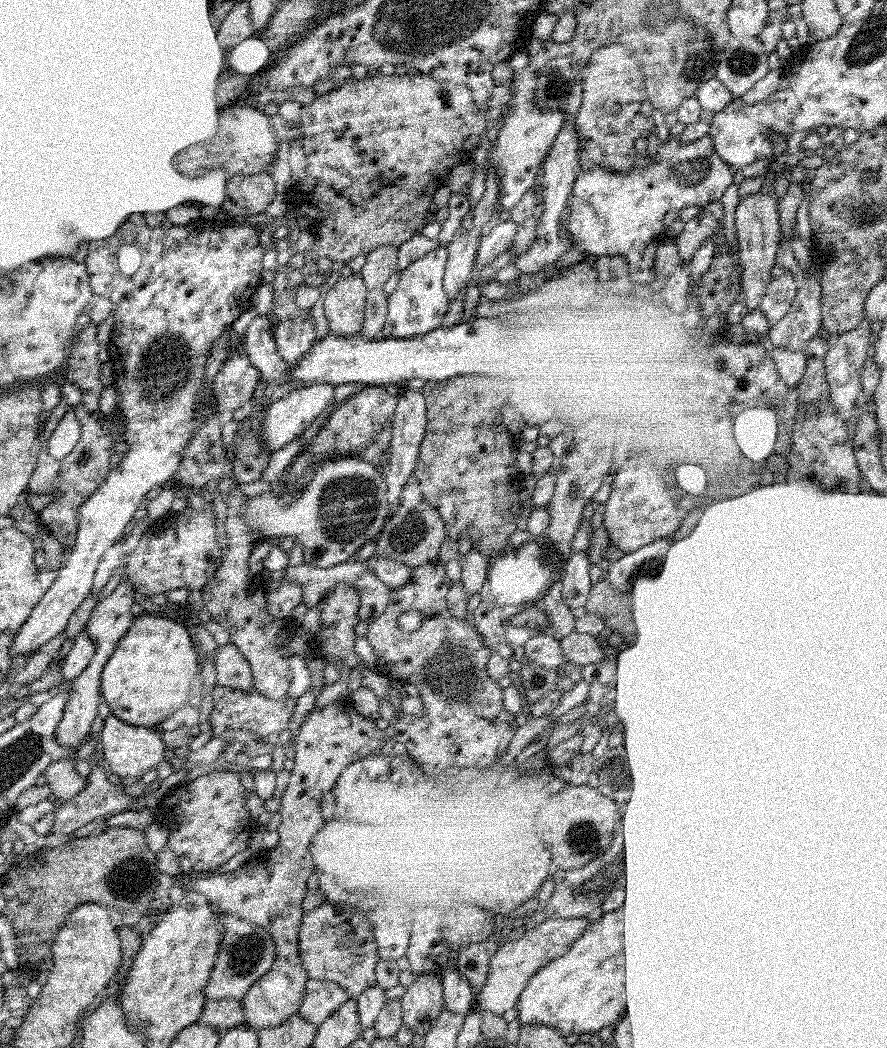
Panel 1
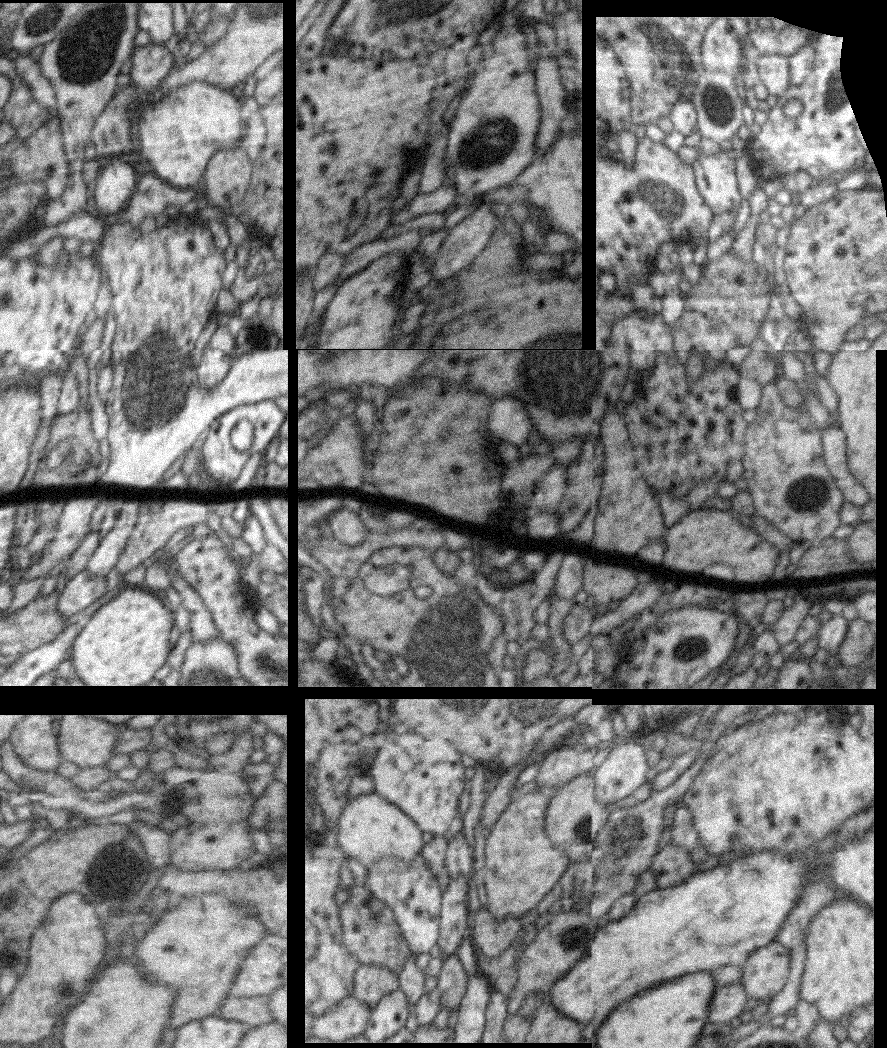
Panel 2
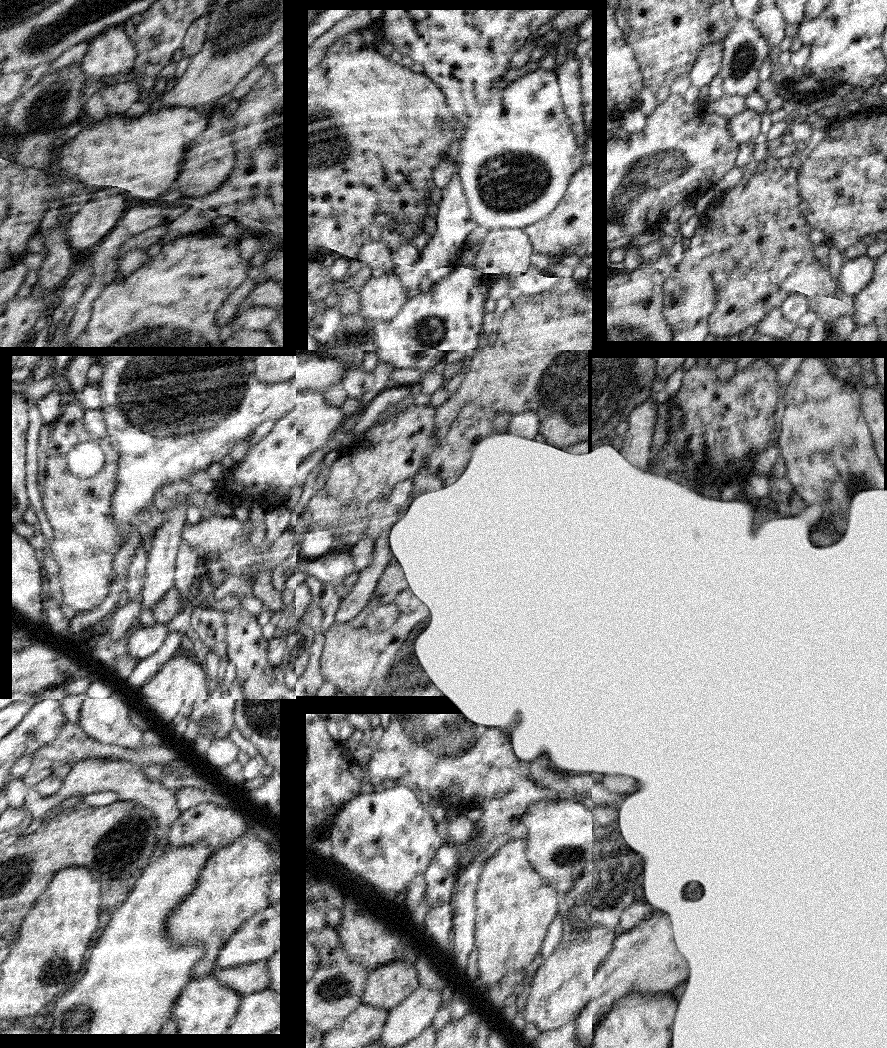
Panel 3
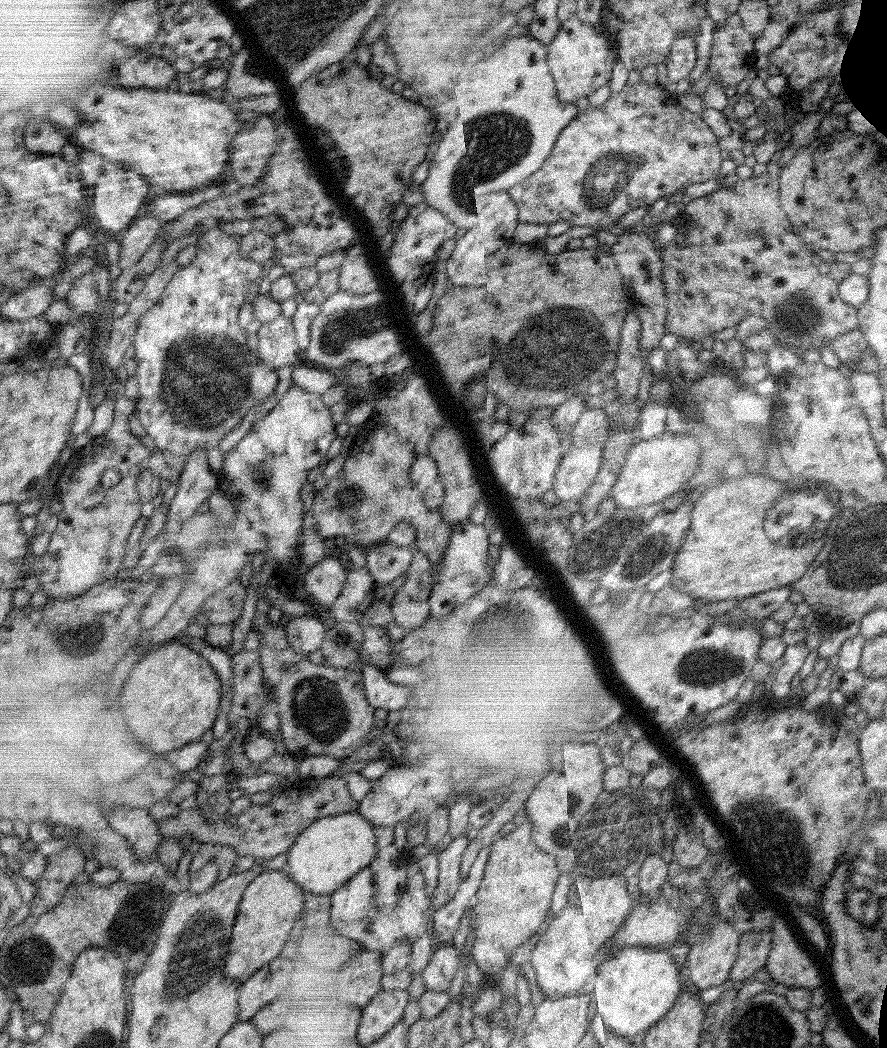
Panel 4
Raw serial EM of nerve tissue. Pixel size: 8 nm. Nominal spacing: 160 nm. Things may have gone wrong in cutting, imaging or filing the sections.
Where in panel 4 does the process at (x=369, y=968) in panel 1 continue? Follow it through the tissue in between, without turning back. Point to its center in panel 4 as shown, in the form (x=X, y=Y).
(x=319, y=945)

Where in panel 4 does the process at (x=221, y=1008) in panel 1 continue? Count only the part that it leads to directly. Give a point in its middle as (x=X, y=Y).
(x=272, y=1017)

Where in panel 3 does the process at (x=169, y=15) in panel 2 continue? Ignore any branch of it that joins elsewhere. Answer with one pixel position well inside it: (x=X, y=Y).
(x=110, y=53)

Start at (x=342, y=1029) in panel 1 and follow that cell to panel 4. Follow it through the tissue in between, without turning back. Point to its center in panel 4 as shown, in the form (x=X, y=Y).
(x=382, y=1013)

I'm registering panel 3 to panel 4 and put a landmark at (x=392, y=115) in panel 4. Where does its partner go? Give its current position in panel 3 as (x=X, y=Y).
(x=401, y=88)

